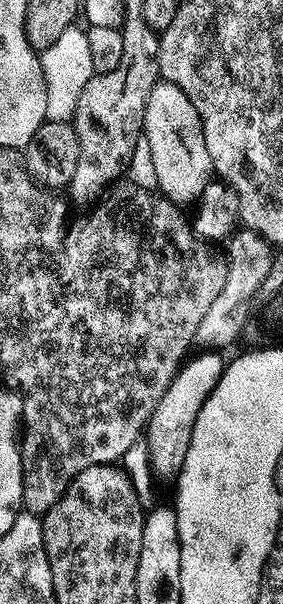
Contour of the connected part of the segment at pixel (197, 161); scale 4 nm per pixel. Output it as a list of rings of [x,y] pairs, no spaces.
[[[164,79],[152,86],[152,94],[148,94],[144,136],[152,150],[161,193],[179,206],[186,206],[189,200],[197,201],[212,182],[214,163],[204,142],[200,114],[196,114],[196,106],[192,106],[188,94],[184,94],[180,86]]]

